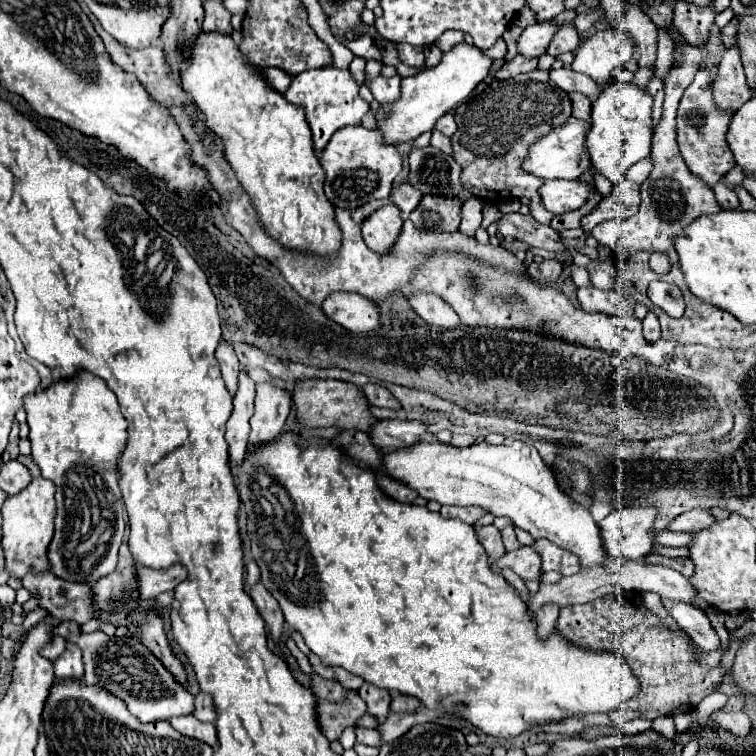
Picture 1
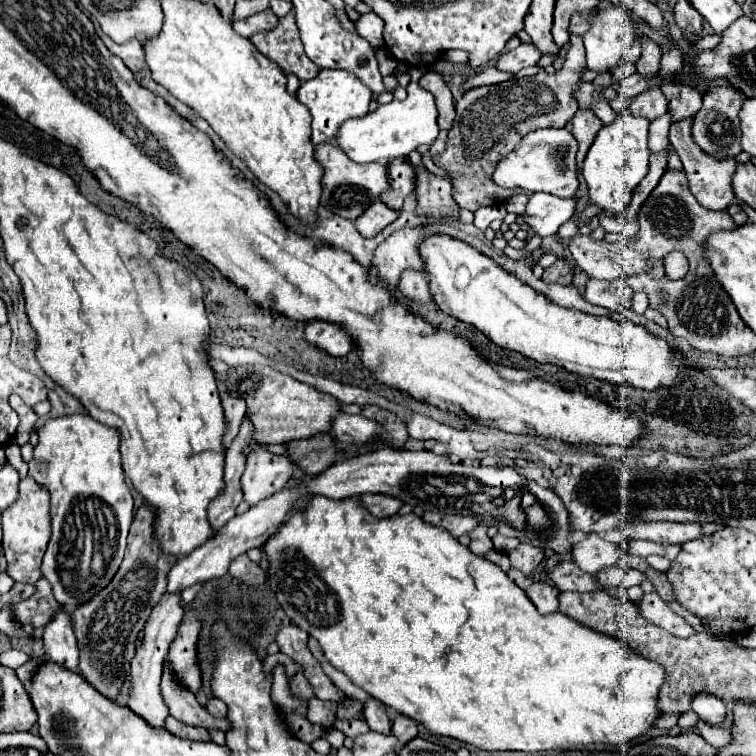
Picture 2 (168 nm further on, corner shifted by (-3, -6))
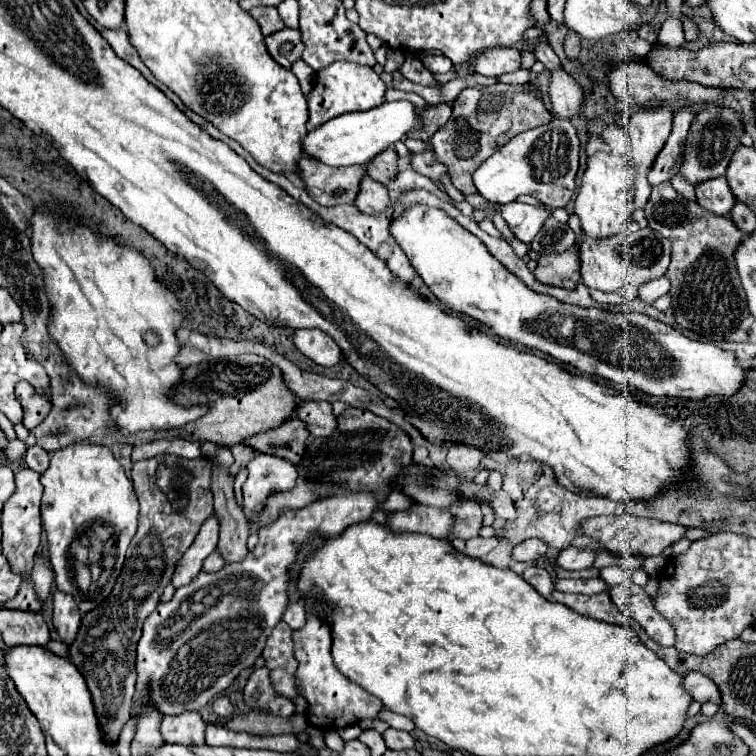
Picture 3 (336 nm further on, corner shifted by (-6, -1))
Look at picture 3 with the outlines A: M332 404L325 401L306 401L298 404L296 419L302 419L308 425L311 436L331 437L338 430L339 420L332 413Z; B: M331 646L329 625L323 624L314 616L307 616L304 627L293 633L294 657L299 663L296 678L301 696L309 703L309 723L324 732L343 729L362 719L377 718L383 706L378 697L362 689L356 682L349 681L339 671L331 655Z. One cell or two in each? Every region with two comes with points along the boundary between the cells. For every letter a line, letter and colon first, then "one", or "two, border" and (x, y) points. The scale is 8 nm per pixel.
A: one
B: one

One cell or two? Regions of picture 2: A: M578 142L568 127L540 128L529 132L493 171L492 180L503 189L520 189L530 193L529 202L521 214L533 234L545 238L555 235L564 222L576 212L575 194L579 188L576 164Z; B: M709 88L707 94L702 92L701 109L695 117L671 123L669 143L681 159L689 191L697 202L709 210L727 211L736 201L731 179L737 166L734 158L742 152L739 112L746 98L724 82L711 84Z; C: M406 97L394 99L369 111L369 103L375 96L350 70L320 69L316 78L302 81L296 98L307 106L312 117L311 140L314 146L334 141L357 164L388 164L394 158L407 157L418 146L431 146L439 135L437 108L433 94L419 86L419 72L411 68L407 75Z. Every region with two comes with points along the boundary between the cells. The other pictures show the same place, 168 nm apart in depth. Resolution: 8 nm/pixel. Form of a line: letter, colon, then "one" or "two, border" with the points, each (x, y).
A: two, border (530, 193), (544, 191), (558, 197), (574, 197)
B: two, border (693, 117), (690, 124), (692, 139), (713, 158), (724, 159), (731, 157), (733, 159)
C: two, border (369, 112), (367, 111), (361, 117), (352, 117), (346, 120), (339, 127), (334, 139)

